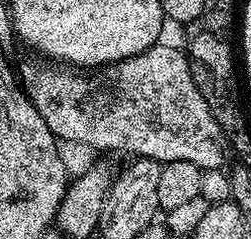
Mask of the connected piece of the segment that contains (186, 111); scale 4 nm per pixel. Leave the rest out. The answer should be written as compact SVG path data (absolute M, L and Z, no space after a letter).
M158 41L151 49L135 57L108 64L103 71L105 80L98 91L81 91L81 83L75 76L64 75L61 69L48 71L44 62L33 59L23 60L21 67L19 63L19 82L35 109L39 109L39 117L47 121L47 129L51 129L62 144L78 143L93 151L122 151L128 157L154 159L160 164L191 161L191 165L199 165L202 169L222 169L226 166L221 127L207 101L203 101L203 93L193 80L188 54L182 48L180 51L177 47L168 47L165 41Z

